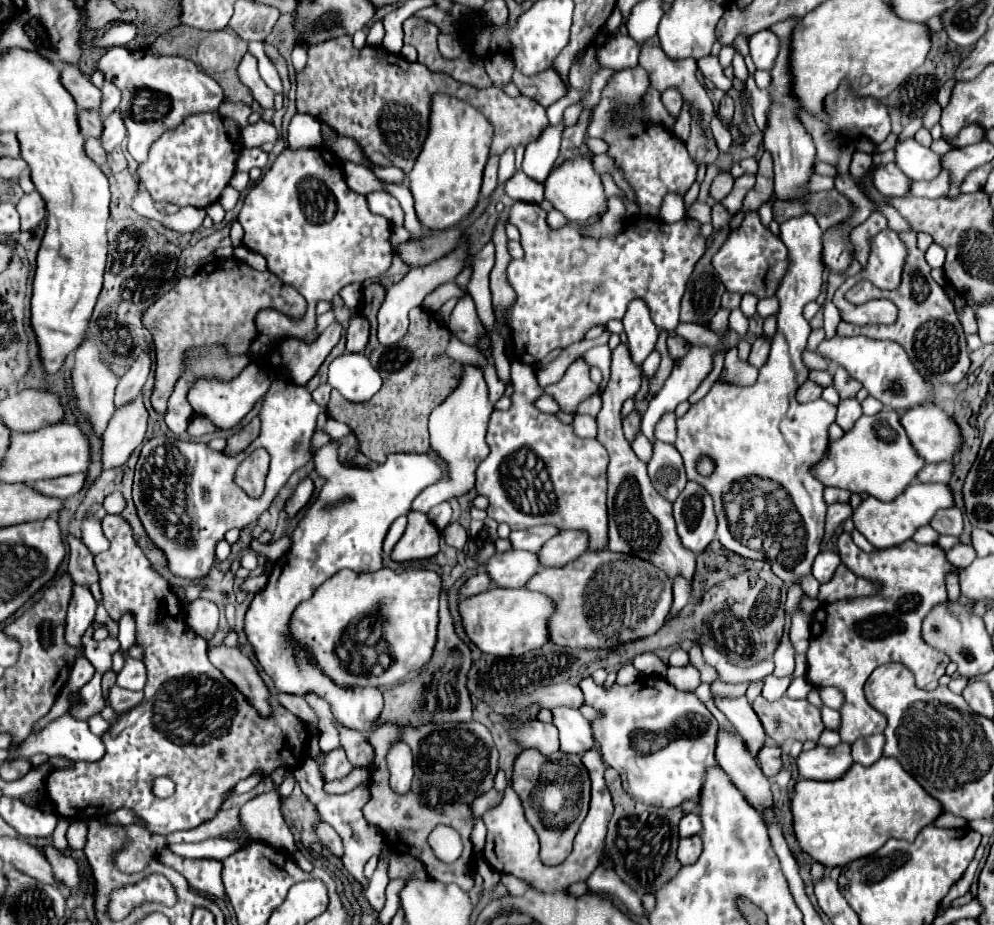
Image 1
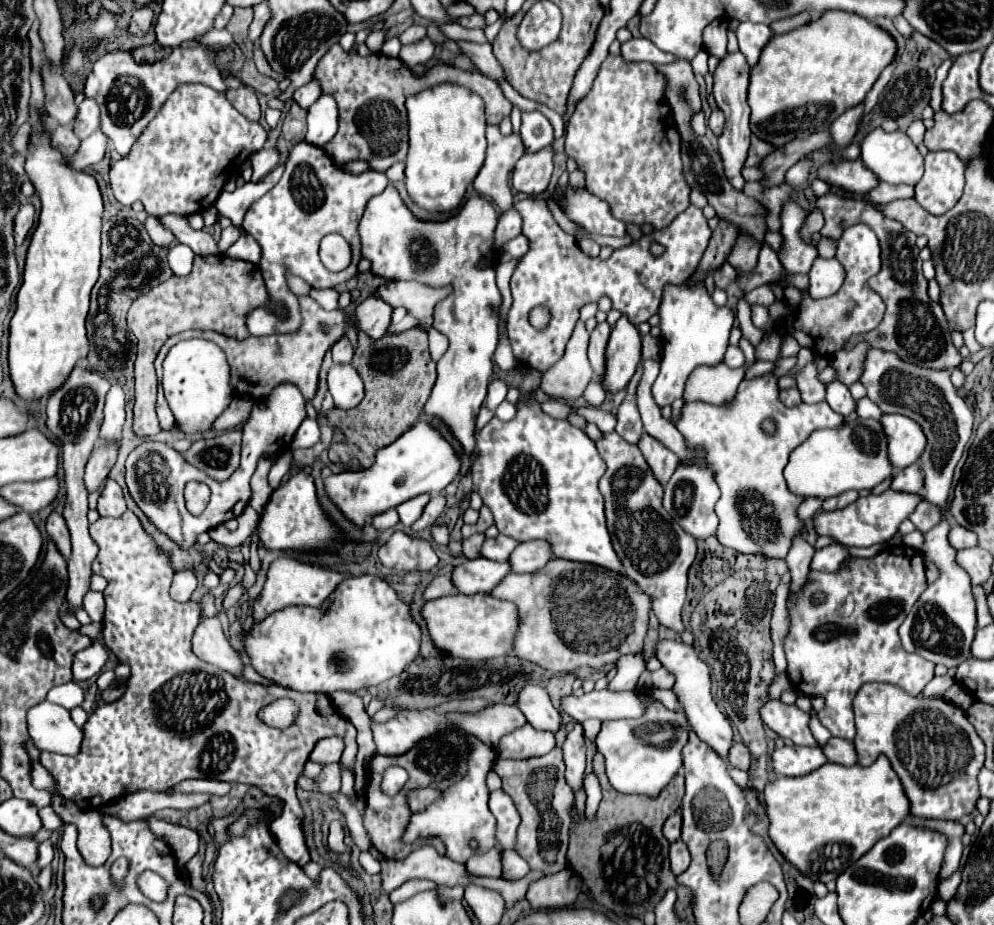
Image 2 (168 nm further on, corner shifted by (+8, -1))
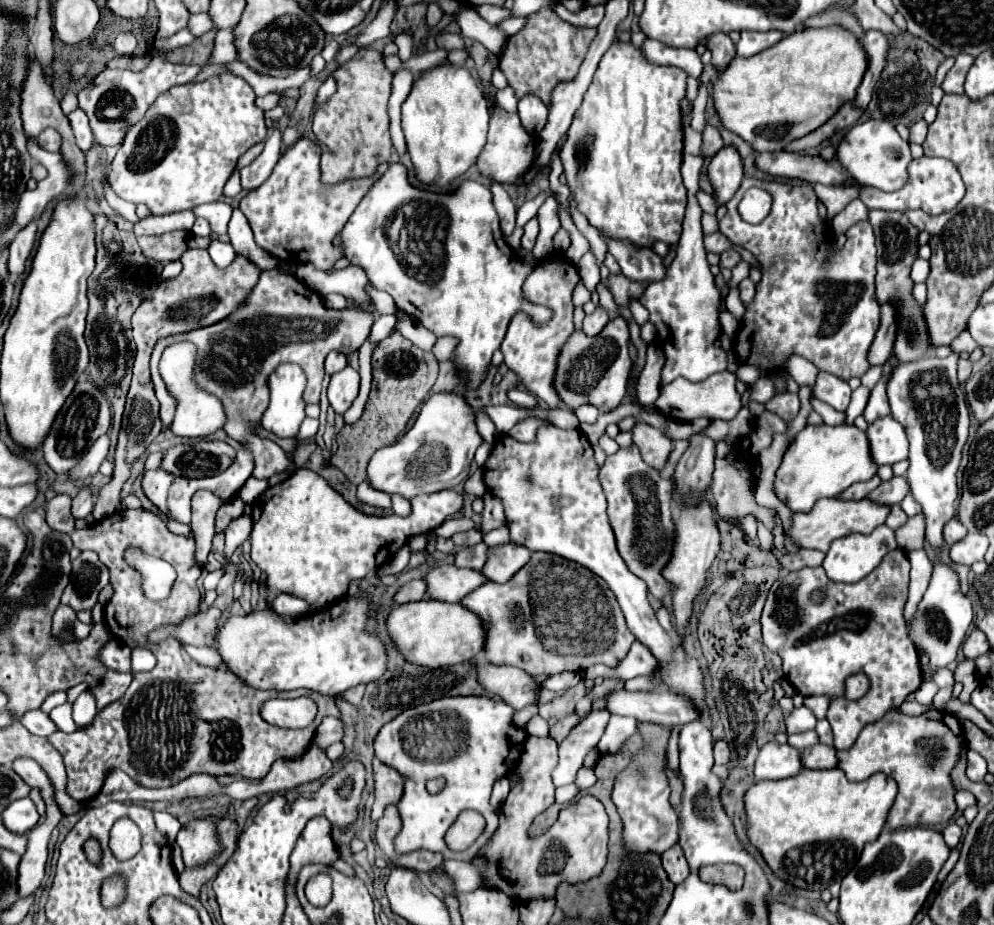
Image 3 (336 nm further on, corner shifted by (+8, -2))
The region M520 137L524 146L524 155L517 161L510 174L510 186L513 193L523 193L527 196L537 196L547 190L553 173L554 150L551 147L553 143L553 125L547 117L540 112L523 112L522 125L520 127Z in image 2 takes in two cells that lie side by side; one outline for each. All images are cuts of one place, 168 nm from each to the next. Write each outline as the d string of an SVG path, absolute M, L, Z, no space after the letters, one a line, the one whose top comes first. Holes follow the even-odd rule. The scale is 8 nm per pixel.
M523 112L520 137L524 146L524 154L534 154L553 143L553 125L540 112Z
M551 146L542 148L538 153L522 155L510 174L513 193L537 196L545 192L554 170L553 157Z

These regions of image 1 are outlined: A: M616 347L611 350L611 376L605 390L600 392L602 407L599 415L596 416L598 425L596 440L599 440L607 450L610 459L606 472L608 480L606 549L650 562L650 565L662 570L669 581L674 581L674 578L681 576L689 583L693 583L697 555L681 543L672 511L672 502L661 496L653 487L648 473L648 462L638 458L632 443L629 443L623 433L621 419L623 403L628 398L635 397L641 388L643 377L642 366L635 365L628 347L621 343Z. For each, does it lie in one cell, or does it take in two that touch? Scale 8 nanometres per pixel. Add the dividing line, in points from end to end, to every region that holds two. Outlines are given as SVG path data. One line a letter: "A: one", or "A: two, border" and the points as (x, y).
A: one

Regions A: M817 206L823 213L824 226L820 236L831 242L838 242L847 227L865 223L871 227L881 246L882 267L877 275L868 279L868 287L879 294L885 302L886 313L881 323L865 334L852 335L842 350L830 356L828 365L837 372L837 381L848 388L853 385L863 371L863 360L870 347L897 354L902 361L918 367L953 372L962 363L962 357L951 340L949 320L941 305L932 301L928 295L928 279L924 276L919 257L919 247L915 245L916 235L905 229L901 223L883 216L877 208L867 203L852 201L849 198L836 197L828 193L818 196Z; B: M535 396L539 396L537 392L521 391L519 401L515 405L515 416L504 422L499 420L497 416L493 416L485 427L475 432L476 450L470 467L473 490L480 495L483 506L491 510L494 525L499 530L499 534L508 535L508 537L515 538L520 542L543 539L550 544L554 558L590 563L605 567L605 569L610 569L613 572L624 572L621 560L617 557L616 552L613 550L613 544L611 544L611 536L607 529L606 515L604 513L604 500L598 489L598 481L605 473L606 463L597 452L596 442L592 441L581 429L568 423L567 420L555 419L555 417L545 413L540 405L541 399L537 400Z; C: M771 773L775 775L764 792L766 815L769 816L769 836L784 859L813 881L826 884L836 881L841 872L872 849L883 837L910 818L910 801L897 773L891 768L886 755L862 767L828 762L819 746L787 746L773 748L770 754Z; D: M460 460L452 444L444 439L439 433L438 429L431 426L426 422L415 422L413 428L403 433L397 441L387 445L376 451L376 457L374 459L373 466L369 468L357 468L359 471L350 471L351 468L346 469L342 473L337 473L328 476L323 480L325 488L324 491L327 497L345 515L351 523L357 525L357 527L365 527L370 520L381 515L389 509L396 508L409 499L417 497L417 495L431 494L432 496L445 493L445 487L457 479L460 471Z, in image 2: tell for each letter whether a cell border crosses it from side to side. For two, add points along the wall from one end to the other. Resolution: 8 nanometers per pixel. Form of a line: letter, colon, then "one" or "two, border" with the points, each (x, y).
A: two, border (870, 346), (866, 342), (859, 342), (853, 348), (842, 350)
B: one
C: two, border (827, 762), (801, 776), (775, 777)
D: one

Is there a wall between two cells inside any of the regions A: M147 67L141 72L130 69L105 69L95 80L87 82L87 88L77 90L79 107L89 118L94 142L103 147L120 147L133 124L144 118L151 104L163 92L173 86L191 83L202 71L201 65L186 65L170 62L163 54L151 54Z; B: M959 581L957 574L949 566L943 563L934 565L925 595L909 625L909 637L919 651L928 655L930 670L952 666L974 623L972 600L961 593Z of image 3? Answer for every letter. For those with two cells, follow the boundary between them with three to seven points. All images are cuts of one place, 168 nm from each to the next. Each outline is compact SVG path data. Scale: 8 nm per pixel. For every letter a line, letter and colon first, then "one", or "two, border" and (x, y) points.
A: one
B: one

